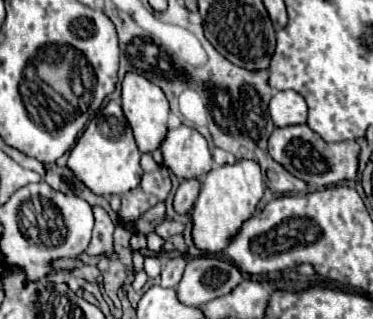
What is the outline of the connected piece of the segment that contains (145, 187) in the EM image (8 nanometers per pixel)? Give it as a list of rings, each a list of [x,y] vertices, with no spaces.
[[[143,154],[141,168],[143,168],[143,178],[139,186],[121,196],[119,224],[115,228],[115,252],[127,268],[131,266],[131,256],[133,256],[129,240],[131,236],[137,234],[135,222],[149,208],[153,208],[159,202],[165,202],[165,198],[171,192],[171,178],[165,164],[157,164],[151,158],[151,154]]]

